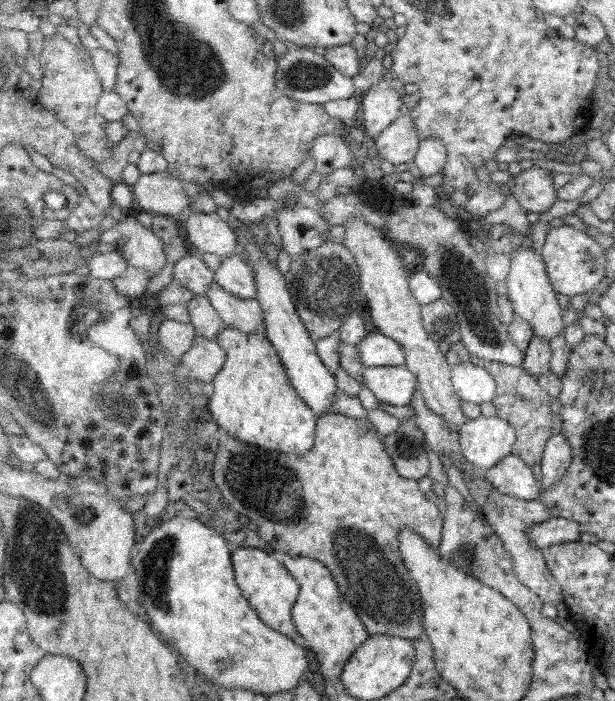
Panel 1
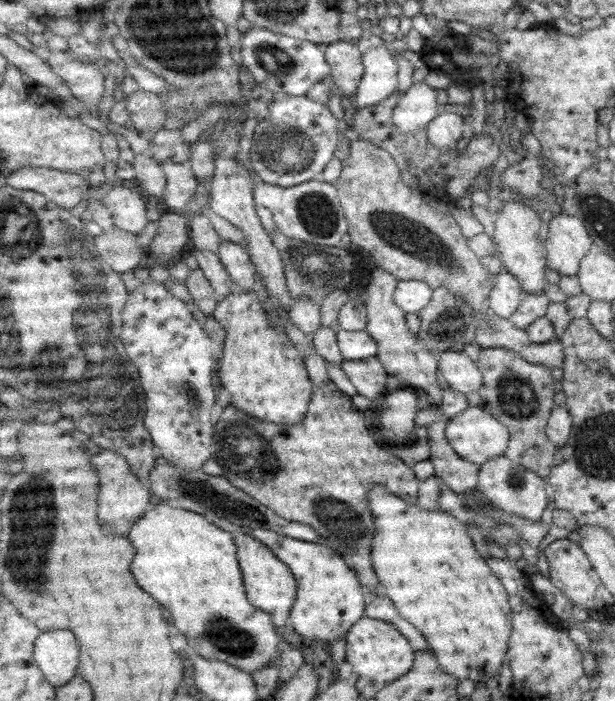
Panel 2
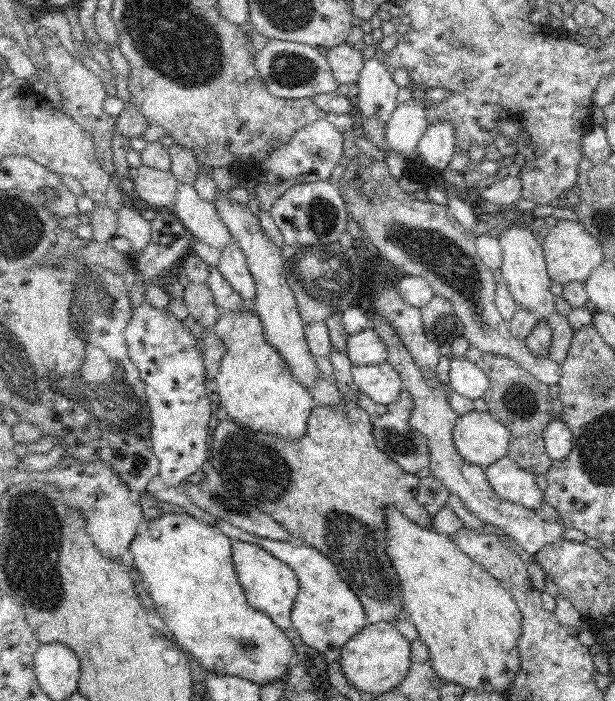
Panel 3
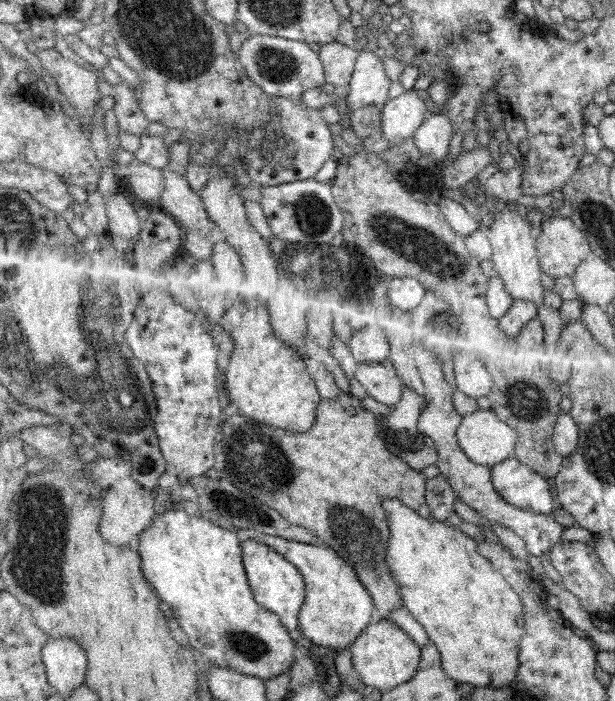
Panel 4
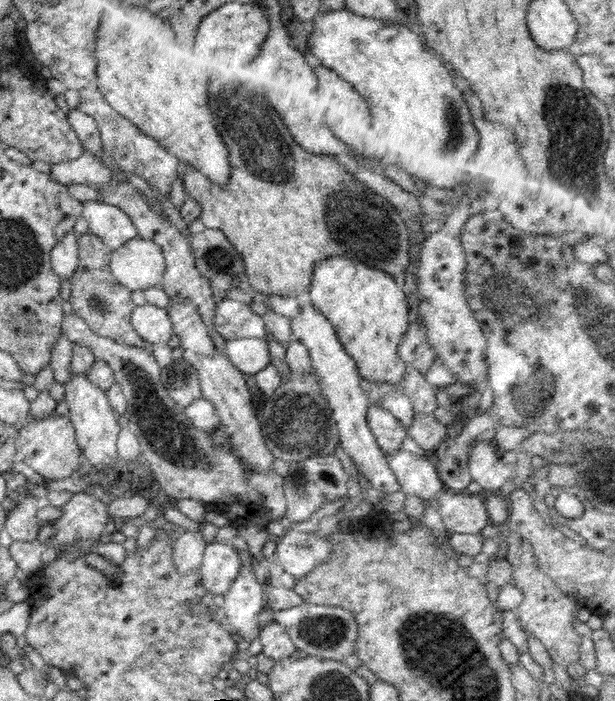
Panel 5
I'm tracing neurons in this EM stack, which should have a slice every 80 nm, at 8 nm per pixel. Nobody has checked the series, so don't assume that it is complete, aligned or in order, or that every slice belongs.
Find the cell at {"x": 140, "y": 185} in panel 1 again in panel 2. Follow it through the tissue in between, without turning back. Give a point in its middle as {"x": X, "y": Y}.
{"x": 152, "y": 176}

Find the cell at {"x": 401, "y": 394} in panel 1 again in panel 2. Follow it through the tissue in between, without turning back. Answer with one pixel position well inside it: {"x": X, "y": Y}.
{"x": 371, "y": 379}

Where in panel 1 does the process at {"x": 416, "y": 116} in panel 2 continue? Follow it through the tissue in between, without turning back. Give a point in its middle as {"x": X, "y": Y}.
{"x": 399, "y": 144}

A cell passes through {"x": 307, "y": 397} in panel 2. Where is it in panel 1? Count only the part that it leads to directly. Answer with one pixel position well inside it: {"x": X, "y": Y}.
{"x": 254, "y": 400}

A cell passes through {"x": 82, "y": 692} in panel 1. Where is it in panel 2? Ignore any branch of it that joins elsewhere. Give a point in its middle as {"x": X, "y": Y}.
{"x": 58, "y": 654}

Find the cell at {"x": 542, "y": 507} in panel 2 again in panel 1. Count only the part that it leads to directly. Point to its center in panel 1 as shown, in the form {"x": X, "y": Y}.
{"x": 514, "y": 478}

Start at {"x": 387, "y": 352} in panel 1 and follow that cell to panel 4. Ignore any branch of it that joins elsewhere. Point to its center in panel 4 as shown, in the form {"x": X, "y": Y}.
{"x": 370, "y": 345}

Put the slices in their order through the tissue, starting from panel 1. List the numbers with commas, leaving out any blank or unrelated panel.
1, 5, 3, 4, 2

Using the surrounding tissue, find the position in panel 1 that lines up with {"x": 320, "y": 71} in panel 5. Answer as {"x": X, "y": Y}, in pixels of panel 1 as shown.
{"x": 288, "y": 628}

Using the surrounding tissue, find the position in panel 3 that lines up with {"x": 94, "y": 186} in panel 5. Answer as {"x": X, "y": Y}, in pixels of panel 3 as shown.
{"x": 527, "y": 518}

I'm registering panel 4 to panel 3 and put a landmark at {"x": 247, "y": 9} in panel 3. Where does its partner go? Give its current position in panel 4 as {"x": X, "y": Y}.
{"x": 239, "y": 8}

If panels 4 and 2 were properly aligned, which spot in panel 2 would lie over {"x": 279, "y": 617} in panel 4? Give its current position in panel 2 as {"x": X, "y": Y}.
{"x": 271, "y": 616}

